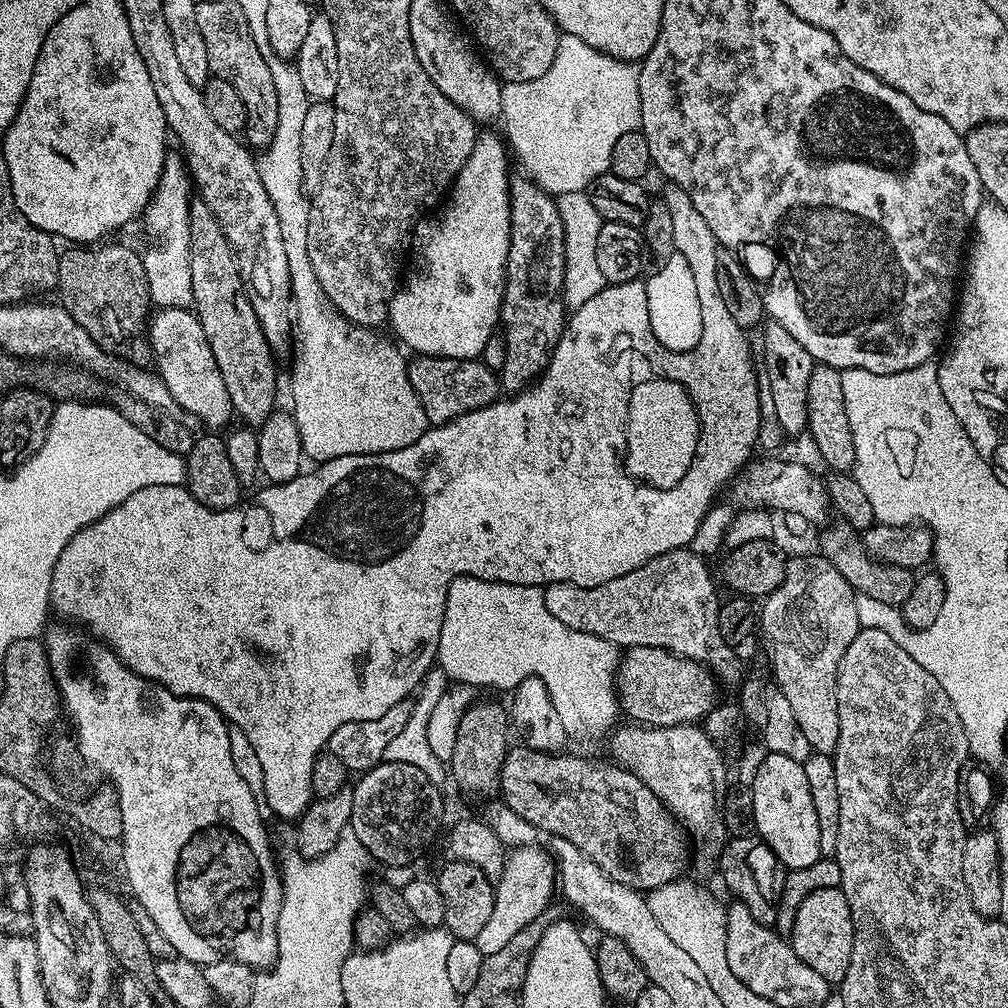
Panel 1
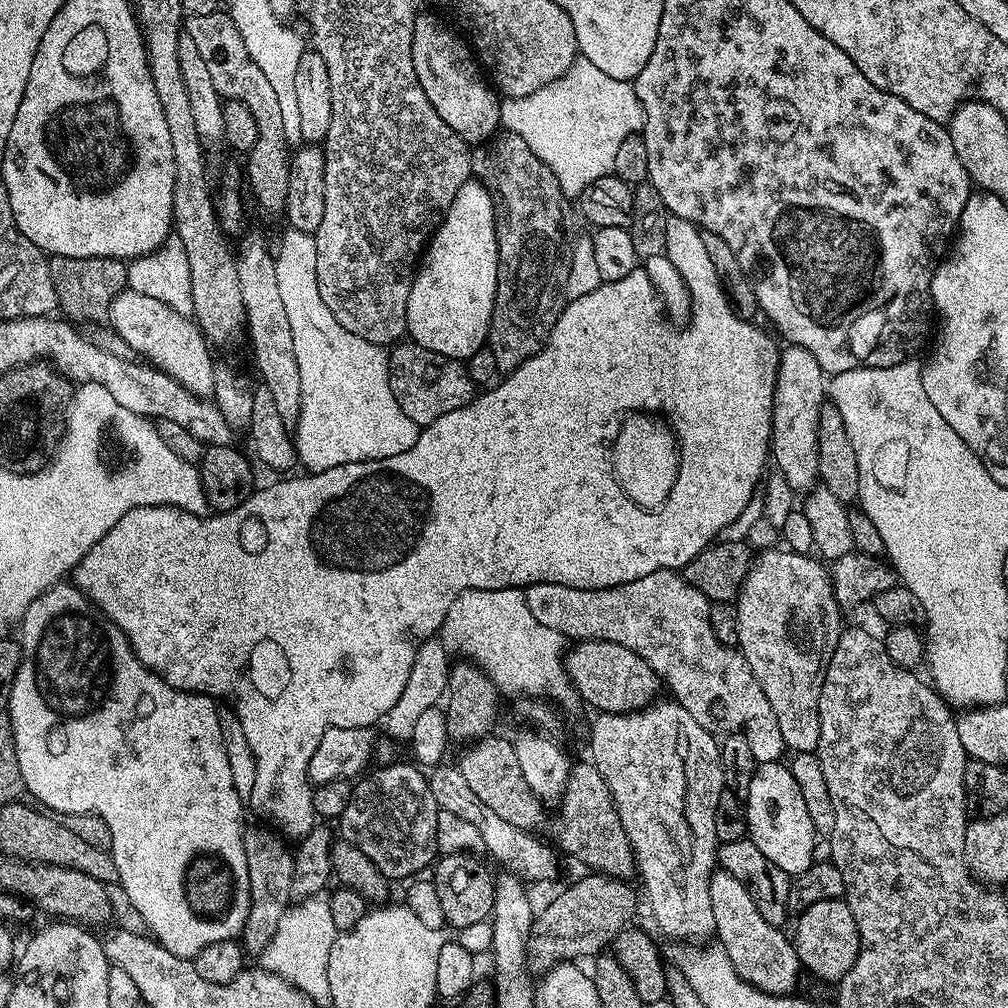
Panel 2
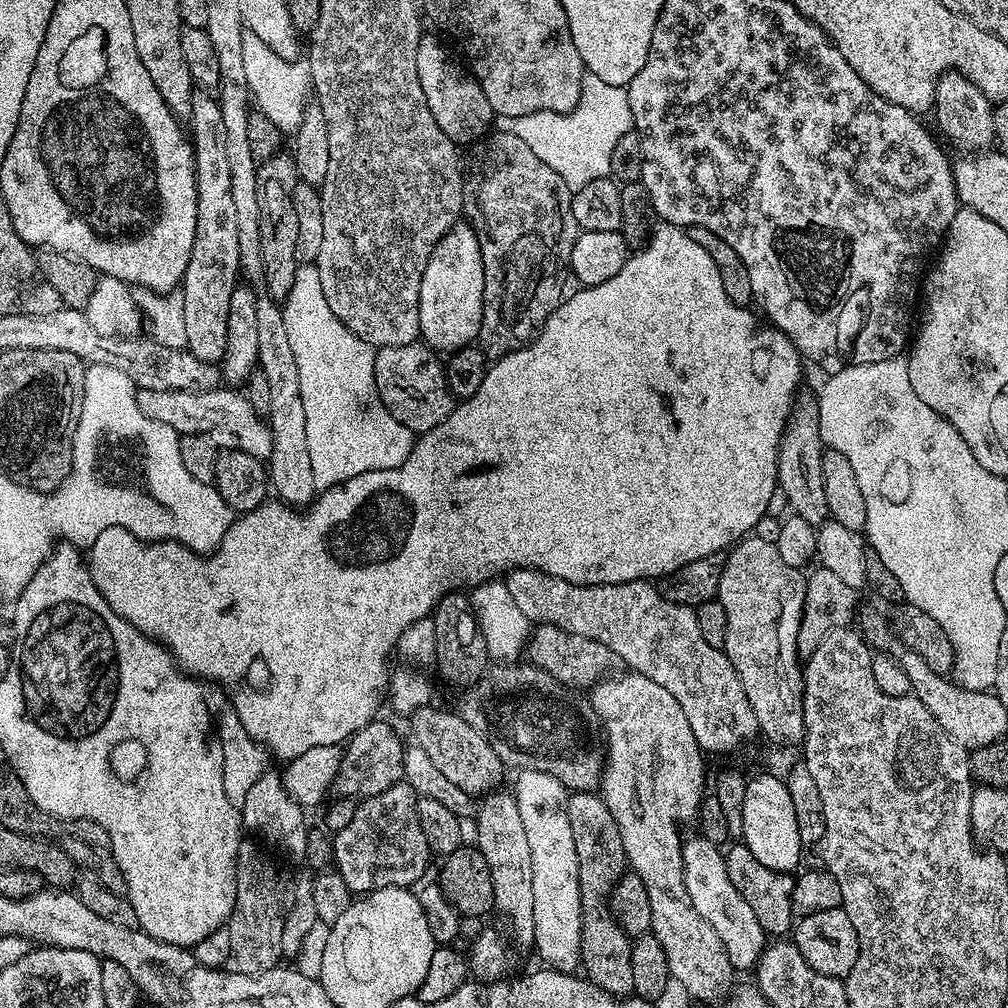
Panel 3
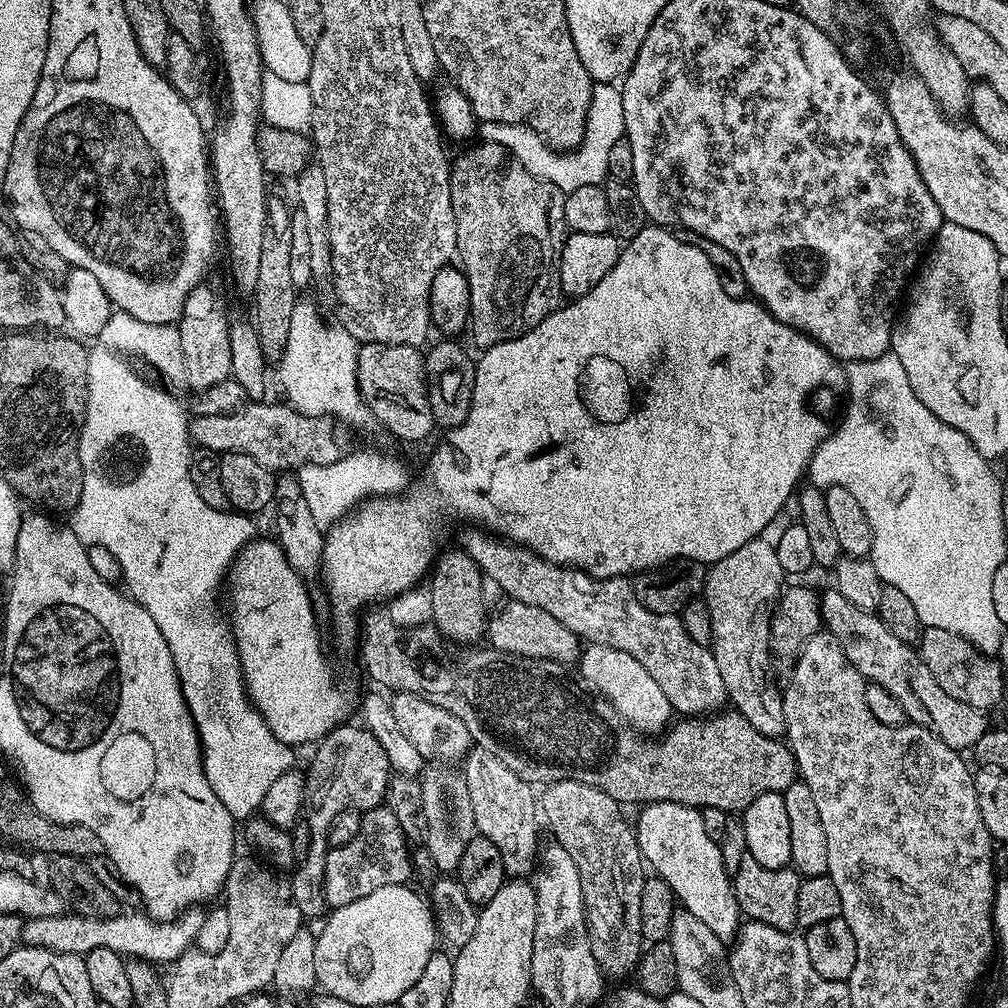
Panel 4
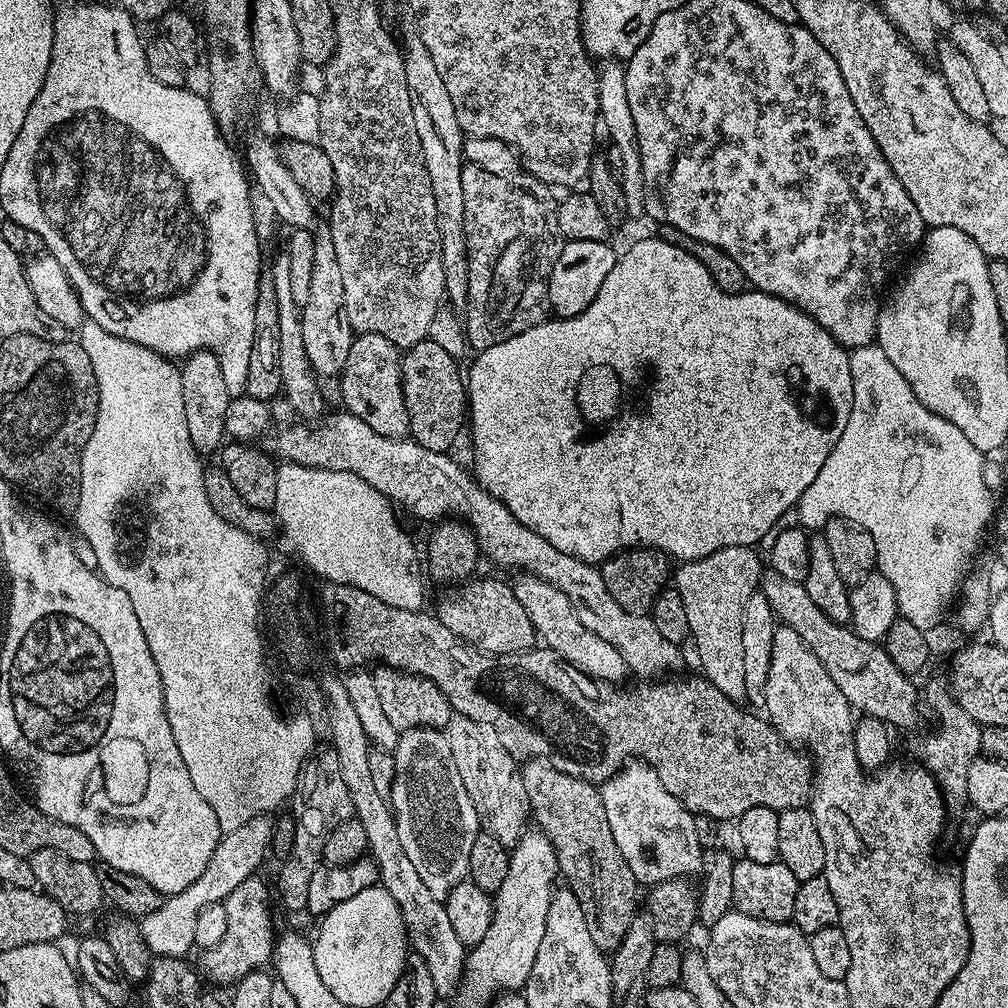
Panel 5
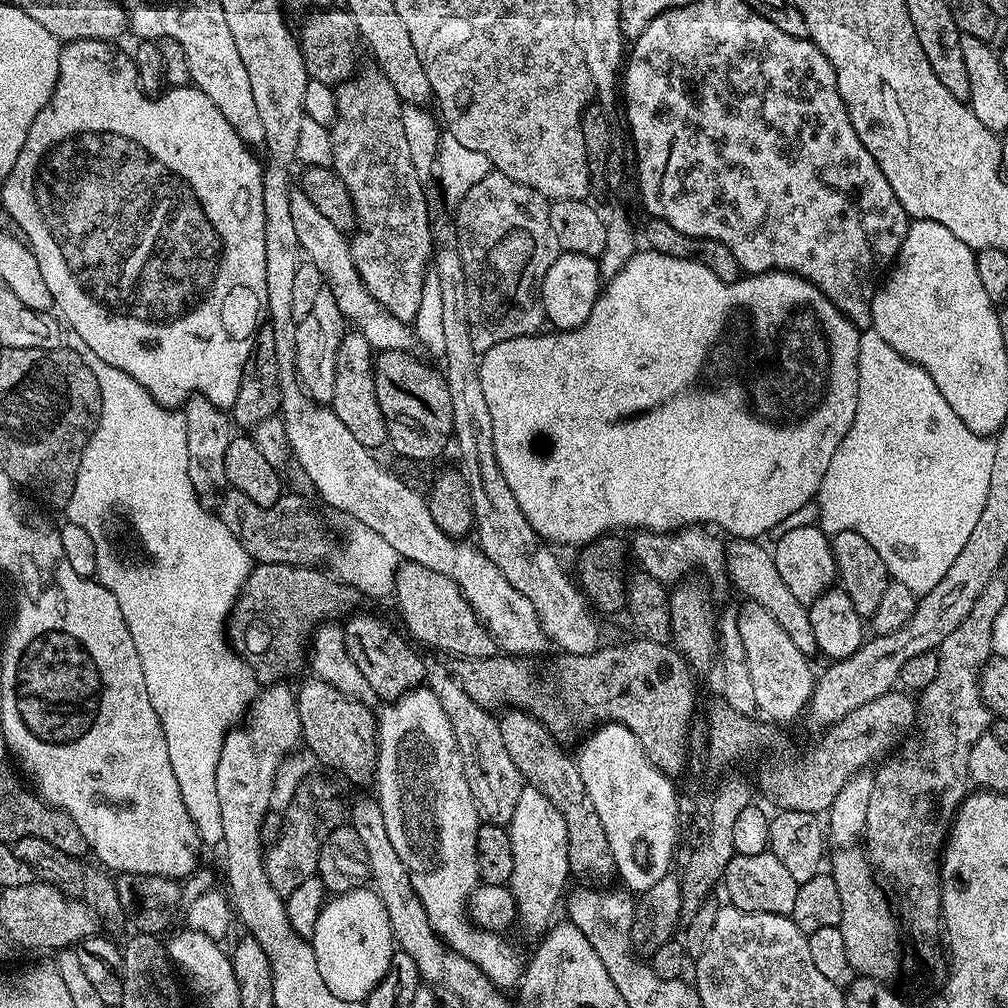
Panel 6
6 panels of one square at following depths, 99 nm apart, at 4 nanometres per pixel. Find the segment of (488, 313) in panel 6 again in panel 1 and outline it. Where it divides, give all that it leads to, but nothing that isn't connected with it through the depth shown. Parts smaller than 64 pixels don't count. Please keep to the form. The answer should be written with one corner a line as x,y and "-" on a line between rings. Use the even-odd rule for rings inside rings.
524,174
513,175
508,186
512,217
510,218
510,250
506,262
504,297
500,307
499,331
506,346
506,362
498,369
500,387
505,393
523,392
545,368
552,351
564,334
566,305
564,302
564,275
566,274
566,234
562,230
562,214
558,214
555,199
544,192

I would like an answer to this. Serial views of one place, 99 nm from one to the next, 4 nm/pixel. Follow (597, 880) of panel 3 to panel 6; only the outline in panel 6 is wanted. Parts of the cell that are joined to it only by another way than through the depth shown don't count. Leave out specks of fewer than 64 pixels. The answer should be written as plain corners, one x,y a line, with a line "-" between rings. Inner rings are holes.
508,708
499,713
498,719
502,742
506,742
506,754
514,758
514,766
518,766
525,781
546,794
566,822
569,873
576,875
577,872
580,876
613,875
616,863
606,842
606,832
598,822
598,814
594,814
594,806
590,806
590,798
586,794
586,786
582,786
582,776
578,774
575,759
560,749
556,741
559,739
530,713
522,712
519,708

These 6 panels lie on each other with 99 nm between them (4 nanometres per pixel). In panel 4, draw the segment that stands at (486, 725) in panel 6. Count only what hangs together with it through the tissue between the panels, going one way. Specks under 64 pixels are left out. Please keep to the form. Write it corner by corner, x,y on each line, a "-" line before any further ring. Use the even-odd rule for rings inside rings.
483,750
469,751
462,761
462,771
466,790
470,790
470,806
474,810
477,833
490,838
490,842
494,842
494,846
498,846
498,854
502,854
502,866
509,877
527,877
527,872
529,875
538,863
538,843
536,844
538,796
533,785
518,778
518,774
514,774
514,770
510,770
510,766
506,766
506,762
502,762
494,754

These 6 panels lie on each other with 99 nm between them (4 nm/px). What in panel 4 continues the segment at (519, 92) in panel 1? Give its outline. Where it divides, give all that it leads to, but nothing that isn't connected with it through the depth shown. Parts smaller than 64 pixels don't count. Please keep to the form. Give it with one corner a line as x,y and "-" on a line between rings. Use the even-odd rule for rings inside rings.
598,82
592,87
583,142
569,154
559,154
555,149
549,147
544,137
538,135
527,124
481,121
476,132
481,141
502,146
519,161
524,169
540,180
546,180
552,185
558,186
567,194
579,187
601,185
607,179
611,147
623,139
624,130
625,119
619,89
613,83
601,84

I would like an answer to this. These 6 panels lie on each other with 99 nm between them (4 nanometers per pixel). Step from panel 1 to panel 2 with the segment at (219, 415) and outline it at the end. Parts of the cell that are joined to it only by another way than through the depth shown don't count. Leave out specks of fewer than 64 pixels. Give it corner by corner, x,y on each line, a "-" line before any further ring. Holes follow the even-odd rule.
123,290
112,299
107,323
112,324
113,330
124,339
126,347
137,352
137,357
186,386
186,390
195,396
211,397
216,369
214,359
212,360
213,349
204,339
195,319
178,314
166,306
166,302
158,302
158,298

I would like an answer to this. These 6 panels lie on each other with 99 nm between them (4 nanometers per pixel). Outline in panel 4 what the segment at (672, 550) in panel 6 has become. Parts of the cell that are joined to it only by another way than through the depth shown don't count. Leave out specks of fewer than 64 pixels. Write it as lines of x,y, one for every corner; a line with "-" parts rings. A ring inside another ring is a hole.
757,538
746,542
746,546
738,546
734,554
726,554
716,564
707,569
704,578
702,599
710,614
710,630
712,641
710,647
718,671
722,674
722,682
726,684
731,707
767,736
777,738
784,736
784,698
779,687
768,681
768,658
770,659
769,617
770,606
780,599
781,591
786,584
786,573
778,562
775,543
768,538

